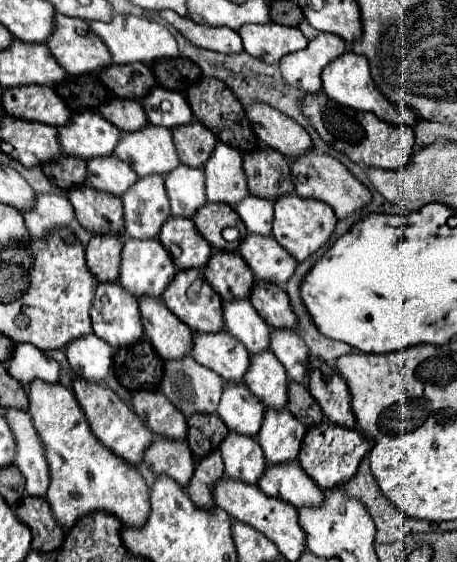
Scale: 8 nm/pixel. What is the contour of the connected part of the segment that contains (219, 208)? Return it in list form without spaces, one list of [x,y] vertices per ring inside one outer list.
[[[207,203],[203,205],[195,215],[193,221],[197,225],[197,229],[201,231],[201,235],[211,243],[211,247],[217,249],[227,249],[227,251],[235,251],[237,243],[229,243],[221,237],[223,227],[235,225],[241,231],[241,237],[247,233],[241,217],[237,215],[235,209],[231,209],[231,205],[223,205],[223,203]]]

